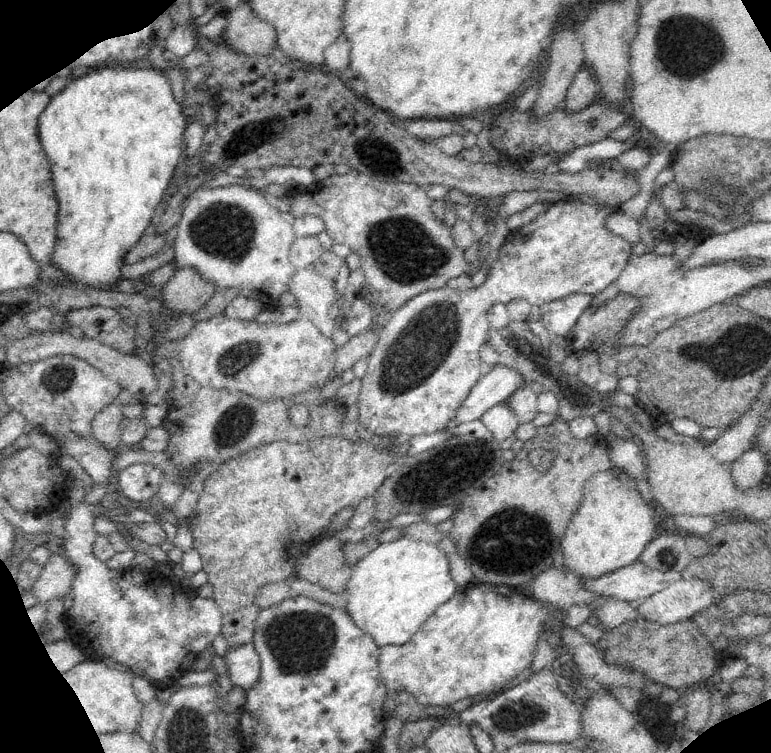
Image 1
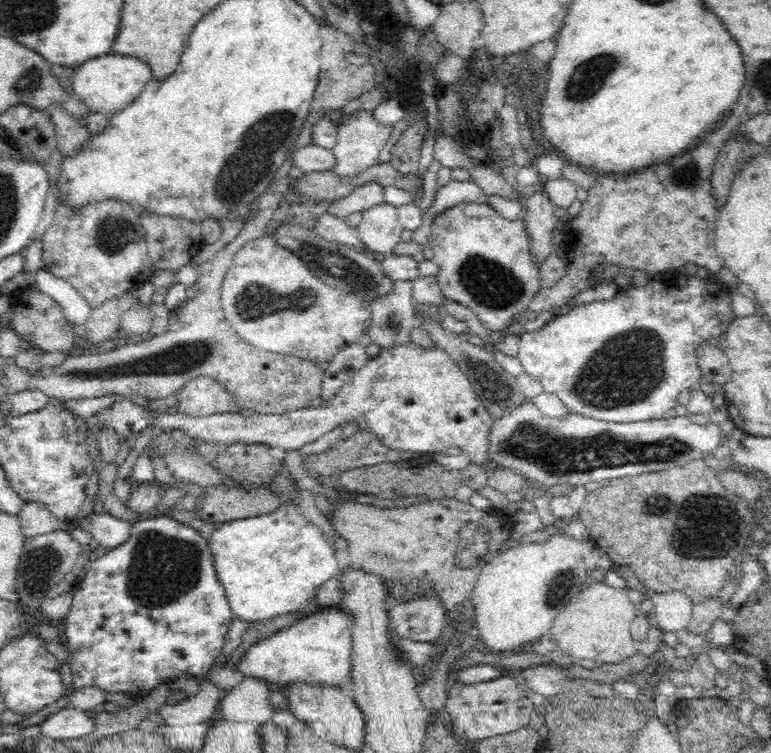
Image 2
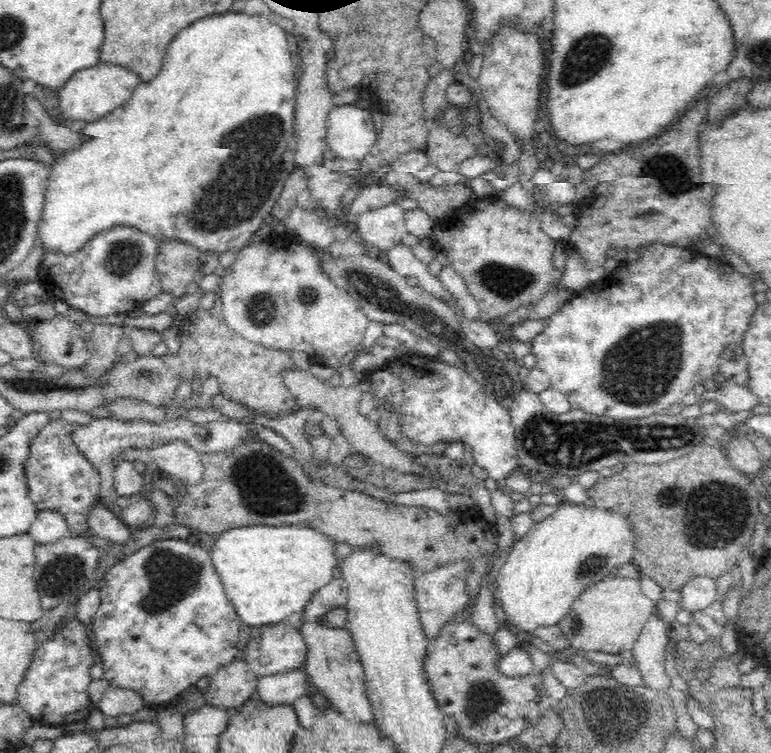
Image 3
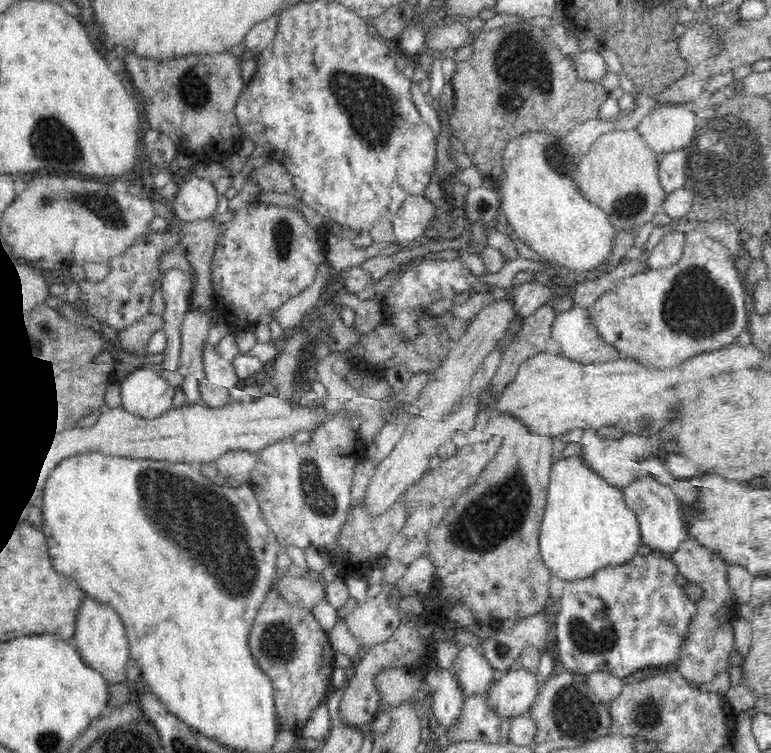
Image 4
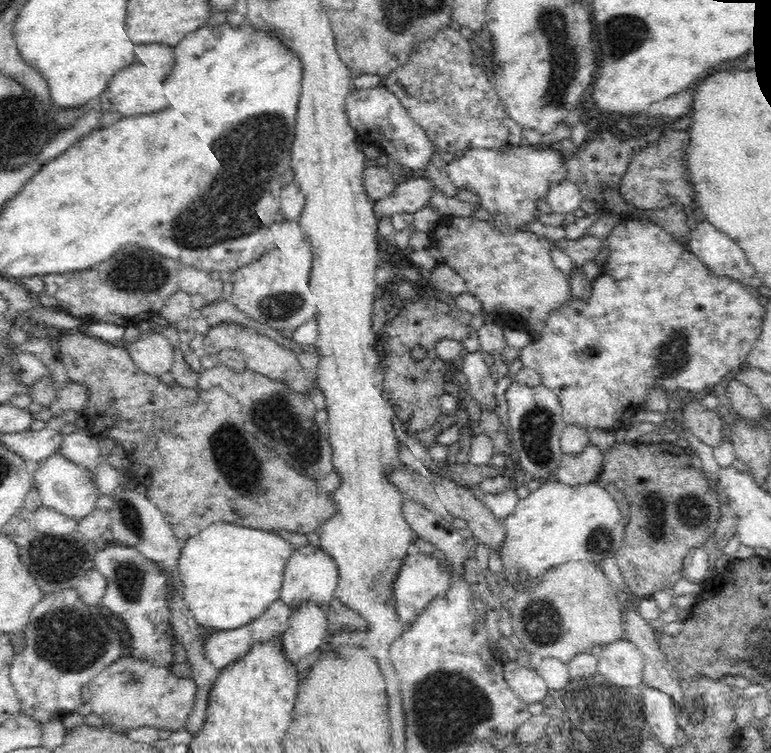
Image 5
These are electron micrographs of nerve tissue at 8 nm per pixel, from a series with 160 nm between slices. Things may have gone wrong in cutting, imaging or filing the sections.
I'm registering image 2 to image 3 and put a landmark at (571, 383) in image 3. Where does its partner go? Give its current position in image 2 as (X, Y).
(562, 389)

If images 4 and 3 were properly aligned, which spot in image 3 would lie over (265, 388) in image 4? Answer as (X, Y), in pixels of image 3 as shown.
(376, 268)

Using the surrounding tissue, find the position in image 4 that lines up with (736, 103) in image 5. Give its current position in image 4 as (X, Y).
(110, 18)

